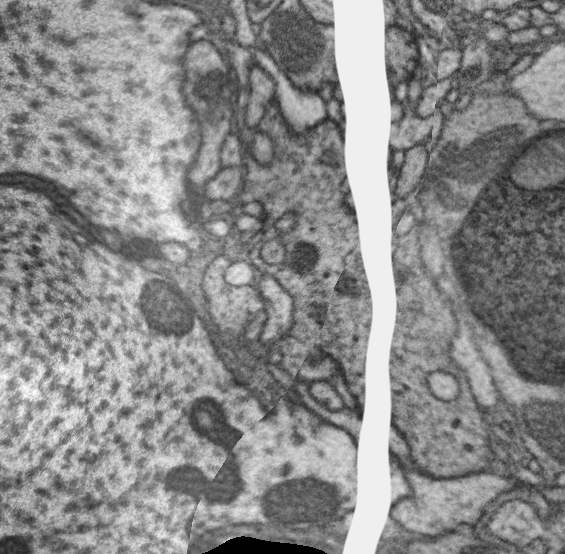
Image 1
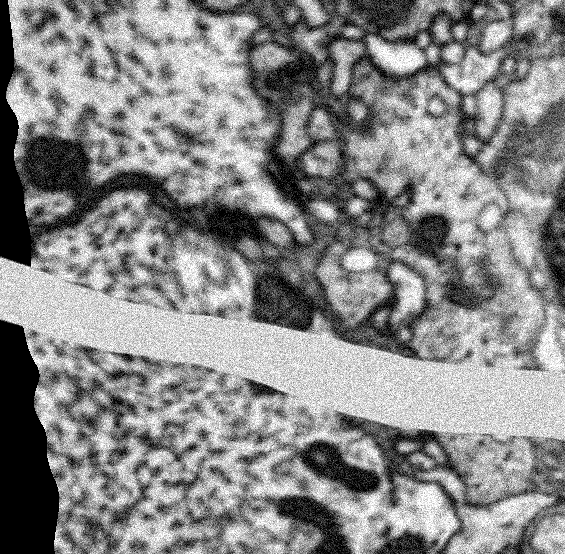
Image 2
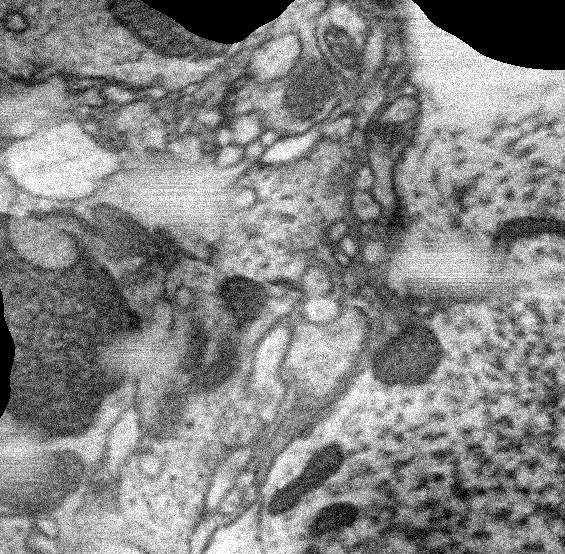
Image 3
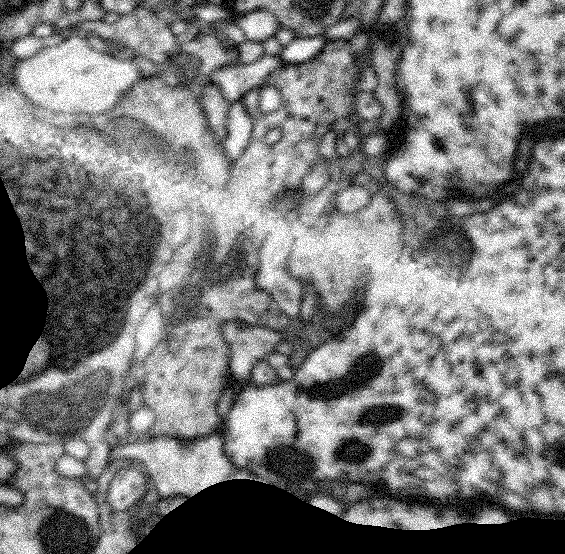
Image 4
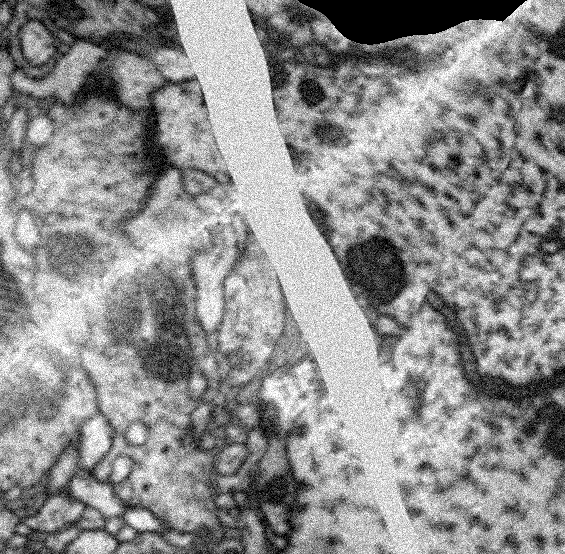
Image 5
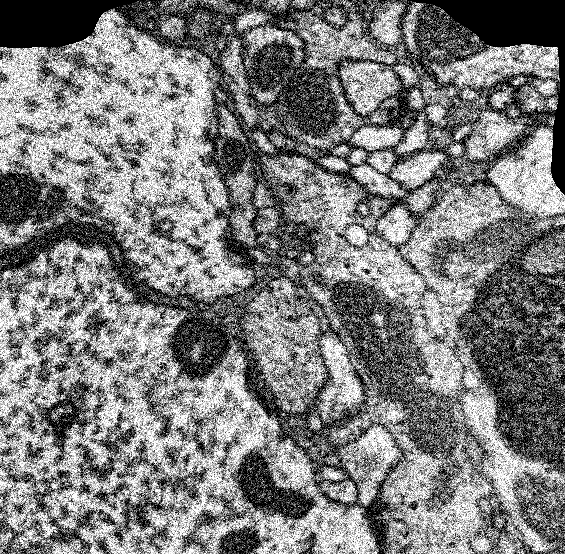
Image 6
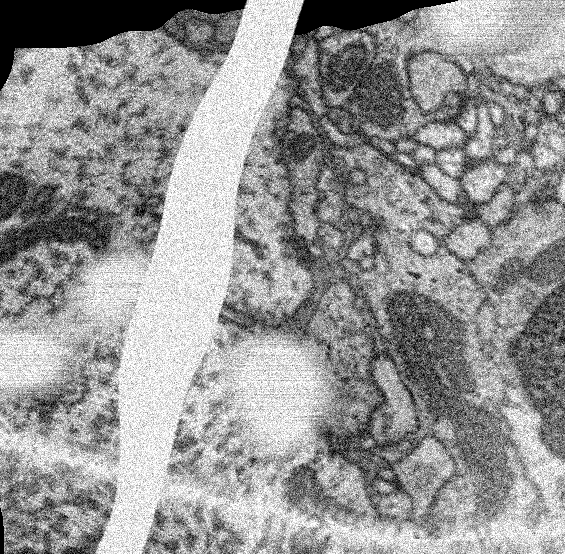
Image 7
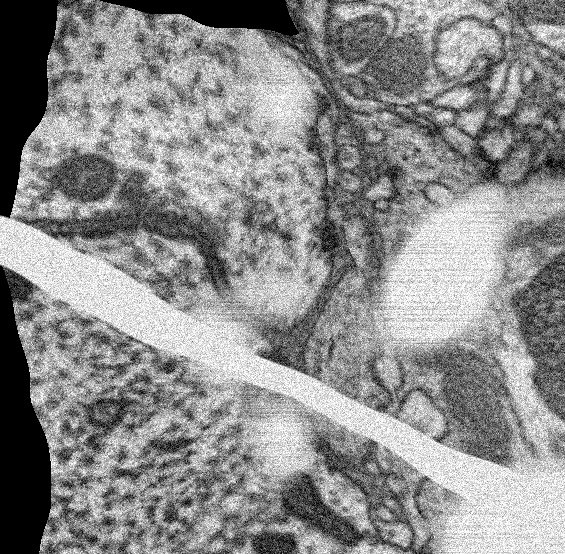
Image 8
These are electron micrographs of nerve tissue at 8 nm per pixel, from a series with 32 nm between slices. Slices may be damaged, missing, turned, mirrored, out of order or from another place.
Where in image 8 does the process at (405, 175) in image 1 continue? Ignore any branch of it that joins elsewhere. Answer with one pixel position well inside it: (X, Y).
(520, 163)

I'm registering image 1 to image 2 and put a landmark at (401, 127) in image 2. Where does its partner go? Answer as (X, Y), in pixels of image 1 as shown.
(294, 168)

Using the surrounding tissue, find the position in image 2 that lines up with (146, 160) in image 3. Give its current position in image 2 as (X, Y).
(532, 45)

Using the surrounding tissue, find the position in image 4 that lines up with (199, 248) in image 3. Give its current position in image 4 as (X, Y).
(222, 170)

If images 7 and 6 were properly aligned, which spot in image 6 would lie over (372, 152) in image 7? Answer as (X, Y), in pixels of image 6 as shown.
(303, 161)

